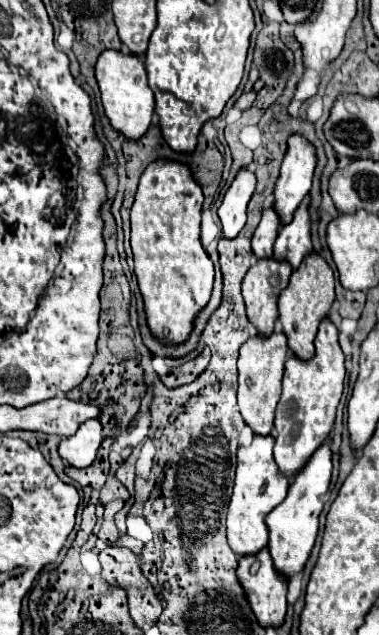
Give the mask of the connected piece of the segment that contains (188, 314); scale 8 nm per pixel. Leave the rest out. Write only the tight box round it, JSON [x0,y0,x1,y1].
[131,161,213,345]

